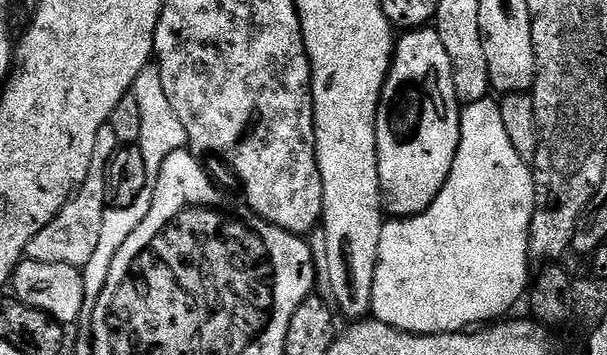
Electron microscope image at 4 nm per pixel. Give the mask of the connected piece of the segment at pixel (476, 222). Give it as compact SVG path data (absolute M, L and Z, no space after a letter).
M485 99L475 101L463 106L460 115L460 142L454 163L450 167L448 182L442 187L440 194L430 203L426 212L413 217L401 217L399 219L385 220L382 227L382 239L378 239L378 259L374 271L372 287L372 311L371 316L377 321L393 325L395 329L401 329L407 333L459 333L469 327L480 327L485 323L495 322L503 318L507 309L516 305L516 300L525 296L530 285L530 272L528 273L528 228L534 215L536 206L536 184L532 178L529 162L523 161L514 151L510 143L510 135L506 135L506 127L502 124L502 111L495 100Z

